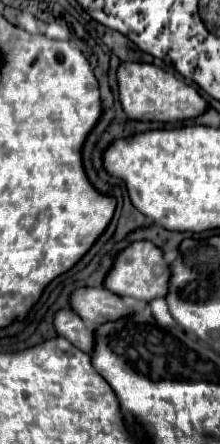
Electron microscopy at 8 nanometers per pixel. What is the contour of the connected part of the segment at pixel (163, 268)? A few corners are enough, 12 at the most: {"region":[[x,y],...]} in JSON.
{"region":[[152,242],[116,258],[106,288],[140,302],[166,296],[170,264]]}

